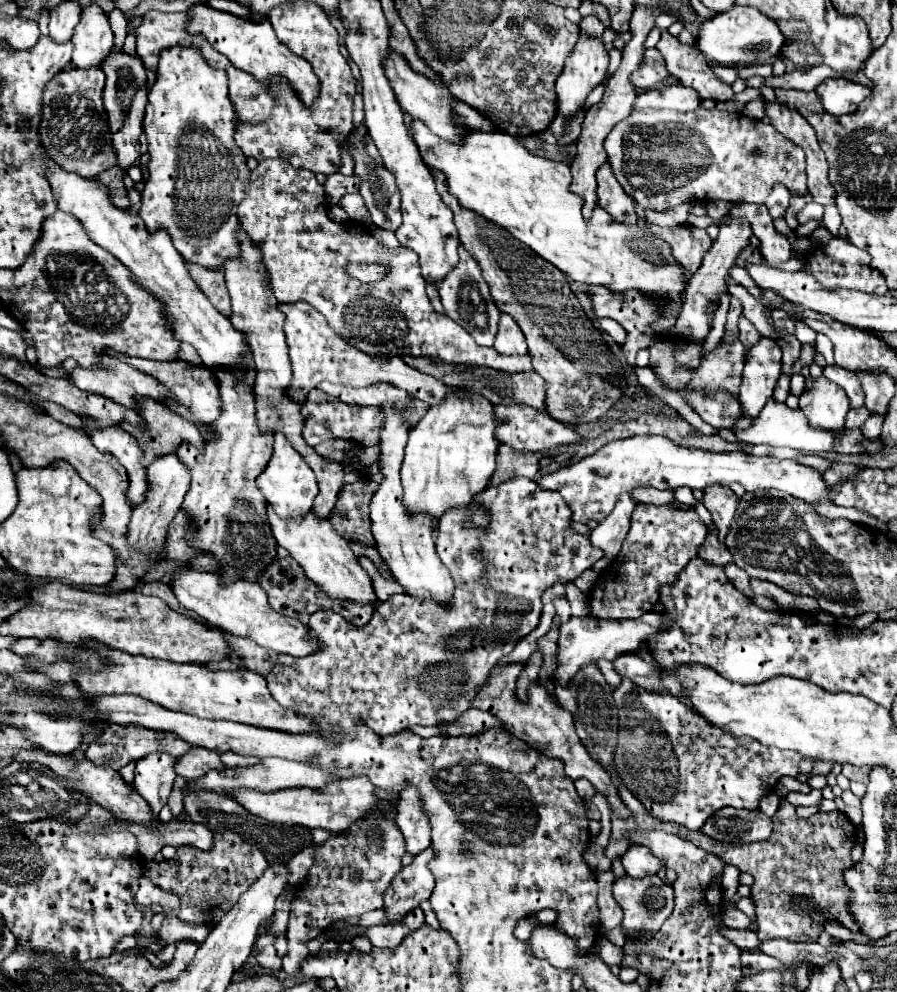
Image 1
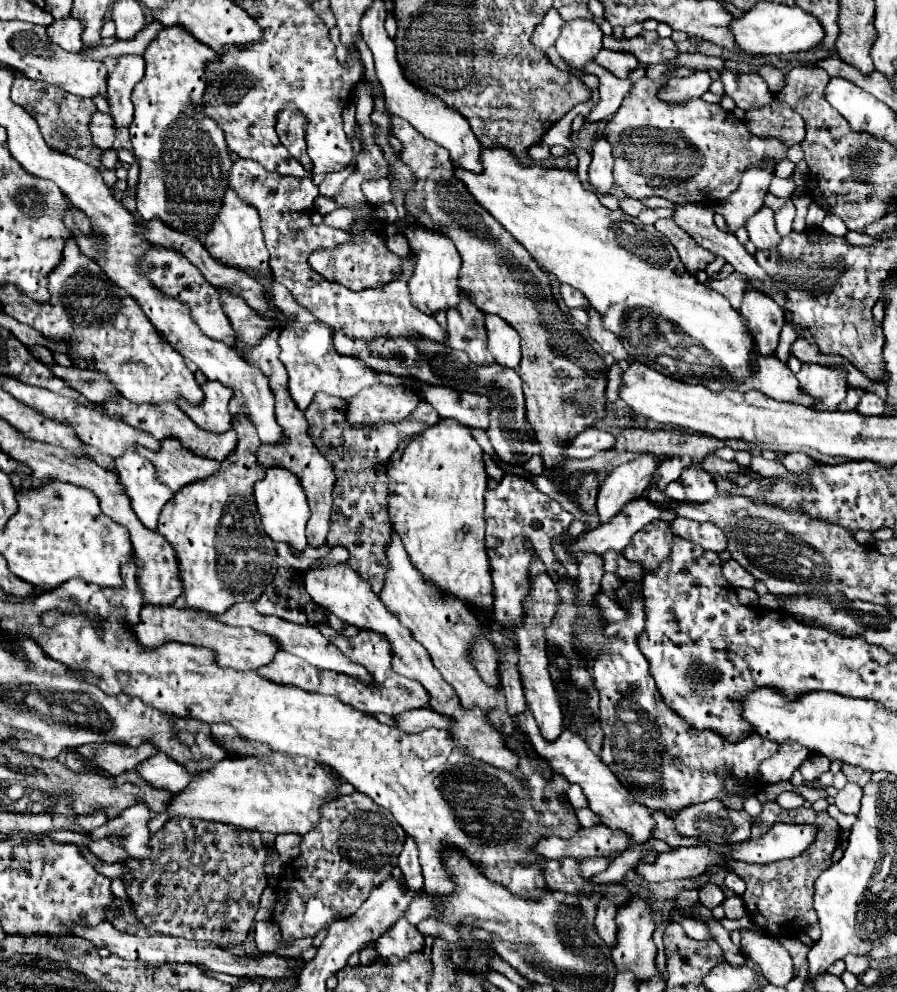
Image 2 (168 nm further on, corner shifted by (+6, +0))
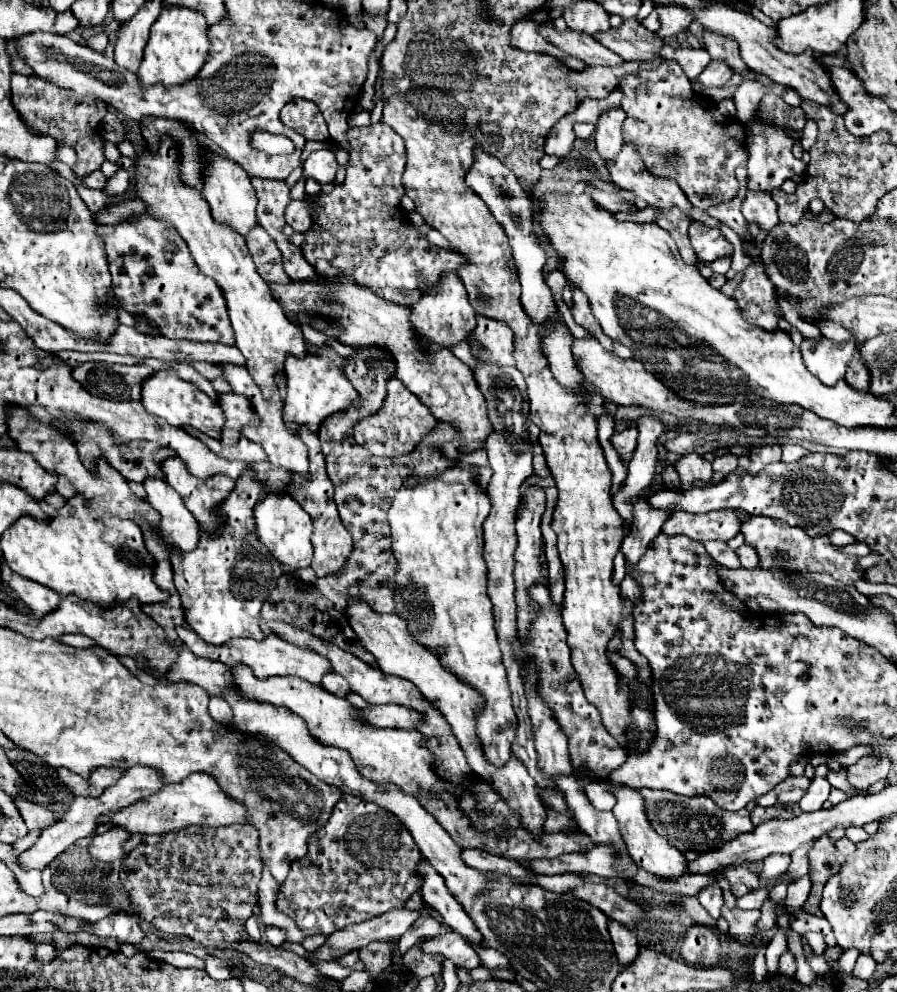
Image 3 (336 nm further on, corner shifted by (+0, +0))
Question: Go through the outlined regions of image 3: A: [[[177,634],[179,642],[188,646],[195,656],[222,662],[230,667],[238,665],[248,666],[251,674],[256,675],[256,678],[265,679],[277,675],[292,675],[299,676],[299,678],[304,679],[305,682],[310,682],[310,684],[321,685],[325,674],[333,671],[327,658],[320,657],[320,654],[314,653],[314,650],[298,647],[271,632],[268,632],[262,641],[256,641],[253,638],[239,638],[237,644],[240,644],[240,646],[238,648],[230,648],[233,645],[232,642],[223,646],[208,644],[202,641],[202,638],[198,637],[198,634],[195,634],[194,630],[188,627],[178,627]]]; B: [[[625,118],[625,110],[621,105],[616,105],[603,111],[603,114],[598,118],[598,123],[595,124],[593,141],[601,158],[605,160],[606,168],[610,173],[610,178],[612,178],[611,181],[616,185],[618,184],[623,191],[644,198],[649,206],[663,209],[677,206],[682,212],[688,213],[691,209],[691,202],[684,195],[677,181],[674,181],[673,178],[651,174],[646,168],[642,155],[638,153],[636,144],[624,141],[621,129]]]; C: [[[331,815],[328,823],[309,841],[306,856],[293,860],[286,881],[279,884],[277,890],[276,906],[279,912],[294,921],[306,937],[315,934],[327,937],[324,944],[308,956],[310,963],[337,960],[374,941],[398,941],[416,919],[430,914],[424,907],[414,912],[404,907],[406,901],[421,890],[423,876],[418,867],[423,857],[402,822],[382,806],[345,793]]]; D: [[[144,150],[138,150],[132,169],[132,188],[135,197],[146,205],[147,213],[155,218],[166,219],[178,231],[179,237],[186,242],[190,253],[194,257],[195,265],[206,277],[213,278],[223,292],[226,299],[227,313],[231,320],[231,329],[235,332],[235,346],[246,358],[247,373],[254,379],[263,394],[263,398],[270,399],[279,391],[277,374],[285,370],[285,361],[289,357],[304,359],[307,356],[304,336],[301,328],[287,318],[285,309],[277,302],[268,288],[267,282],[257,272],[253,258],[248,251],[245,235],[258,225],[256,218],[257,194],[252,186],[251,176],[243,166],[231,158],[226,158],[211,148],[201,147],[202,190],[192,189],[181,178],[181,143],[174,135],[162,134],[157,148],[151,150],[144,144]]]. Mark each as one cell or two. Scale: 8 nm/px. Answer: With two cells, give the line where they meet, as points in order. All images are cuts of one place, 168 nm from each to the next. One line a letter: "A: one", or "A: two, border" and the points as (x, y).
A: one
B: two, border (625, 141), (613, 158), (604, 159)
C: two, border (403, 907), (389, 909), (357, 924), (350, 924), (336, 929), (327, 937)
D: two, border (201, 191), (200, 193), (207, 202), (213, 219), (216, 222), (232, 226), (244, 235)

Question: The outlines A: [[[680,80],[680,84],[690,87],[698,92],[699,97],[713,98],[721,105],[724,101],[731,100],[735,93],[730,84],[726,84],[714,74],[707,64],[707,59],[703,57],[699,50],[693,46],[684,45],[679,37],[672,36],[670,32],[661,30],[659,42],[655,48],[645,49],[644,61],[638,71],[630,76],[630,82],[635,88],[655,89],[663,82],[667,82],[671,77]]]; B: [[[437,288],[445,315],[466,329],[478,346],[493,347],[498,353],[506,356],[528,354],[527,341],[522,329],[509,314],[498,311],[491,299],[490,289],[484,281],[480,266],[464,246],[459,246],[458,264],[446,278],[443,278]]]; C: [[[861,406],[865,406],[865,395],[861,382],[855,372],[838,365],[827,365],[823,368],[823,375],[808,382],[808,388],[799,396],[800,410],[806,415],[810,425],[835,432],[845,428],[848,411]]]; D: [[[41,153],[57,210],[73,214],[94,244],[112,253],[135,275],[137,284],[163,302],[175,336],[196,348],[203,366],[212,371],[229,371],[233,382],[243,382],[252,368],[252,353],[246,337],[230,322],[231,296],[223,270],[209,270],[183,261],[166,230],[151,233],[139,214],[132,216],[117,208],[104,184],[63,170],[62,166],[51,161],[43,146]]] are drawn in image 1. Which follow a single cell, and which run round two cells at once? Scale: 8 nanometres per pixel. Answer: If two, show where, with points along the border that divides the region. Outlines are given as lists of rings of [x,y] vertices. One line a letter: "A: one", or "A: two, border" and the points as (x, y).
A: two, border (656, 47), (664, 62), (671, 76)
B: two, border (501, 313), (498, 319), (493, 346)
C: two, border (822, 376), (827, 377), (845, 391), (851, 408)
D: two, border (183, 261), (195, 285), (209, 299), (213, 306), (229, 319)

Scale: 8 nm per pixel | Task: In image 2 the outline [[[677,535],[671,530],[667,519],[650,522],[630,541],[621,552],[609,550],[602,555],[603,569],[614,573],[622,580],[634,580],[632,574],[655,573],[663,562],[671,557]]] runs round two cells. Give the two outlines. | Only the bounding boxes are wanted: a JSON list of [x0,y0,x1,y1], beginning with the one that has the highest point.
[[621,519,675,574],[602,550,642,580]]

